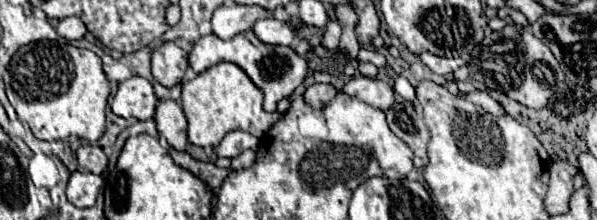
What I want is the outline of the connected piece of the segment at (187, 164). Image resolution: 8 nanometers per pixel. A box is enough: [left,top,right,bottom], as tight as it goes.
[169,148,229,192]

